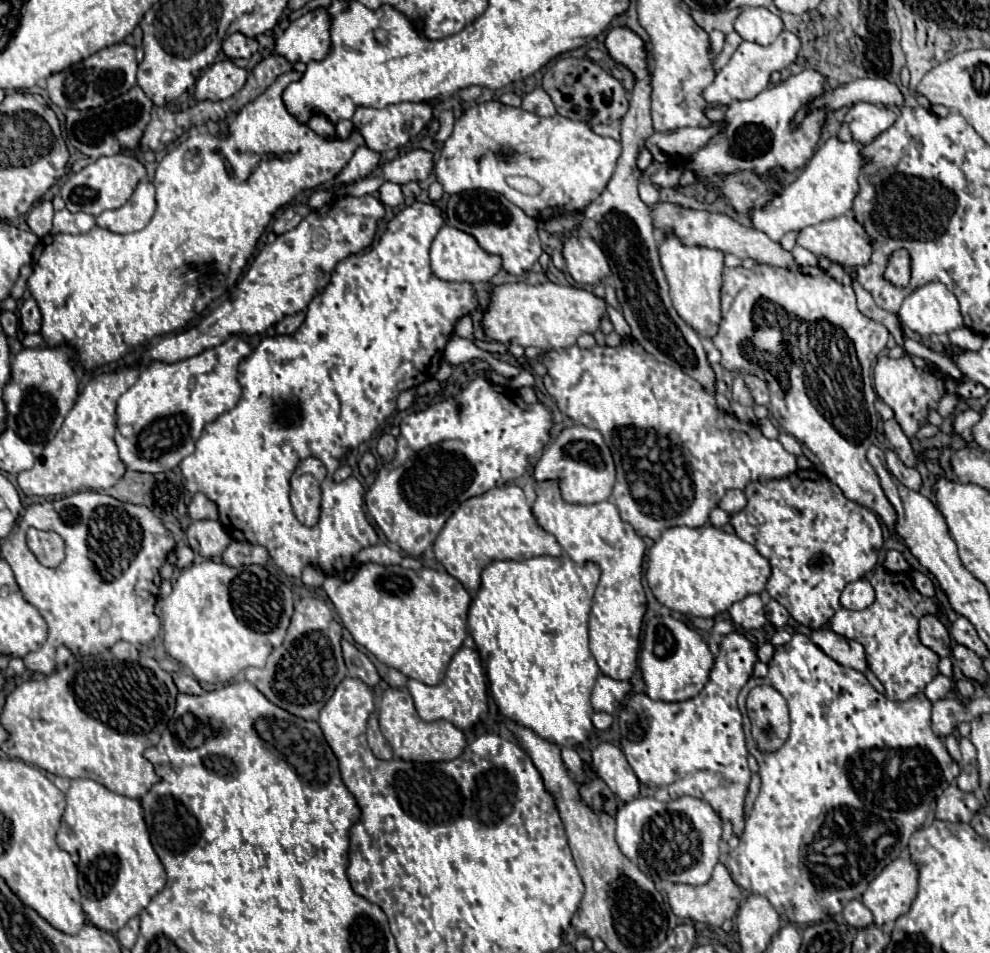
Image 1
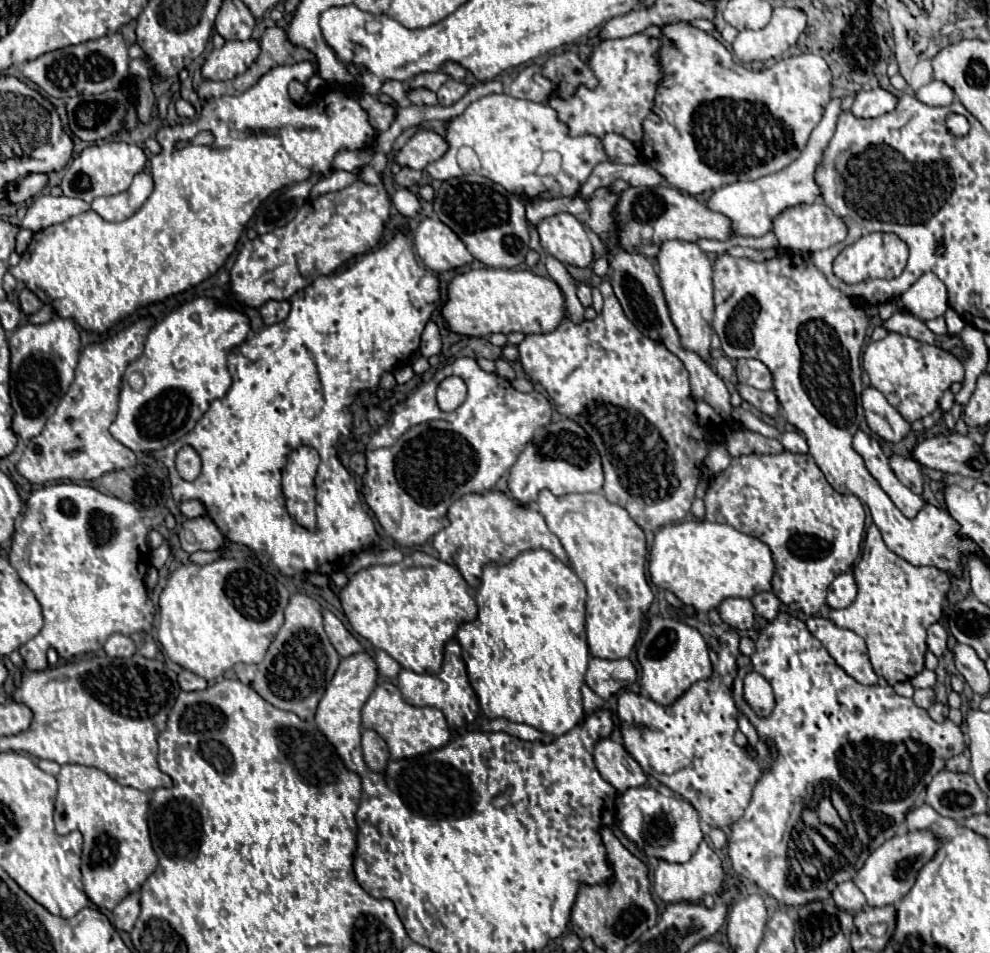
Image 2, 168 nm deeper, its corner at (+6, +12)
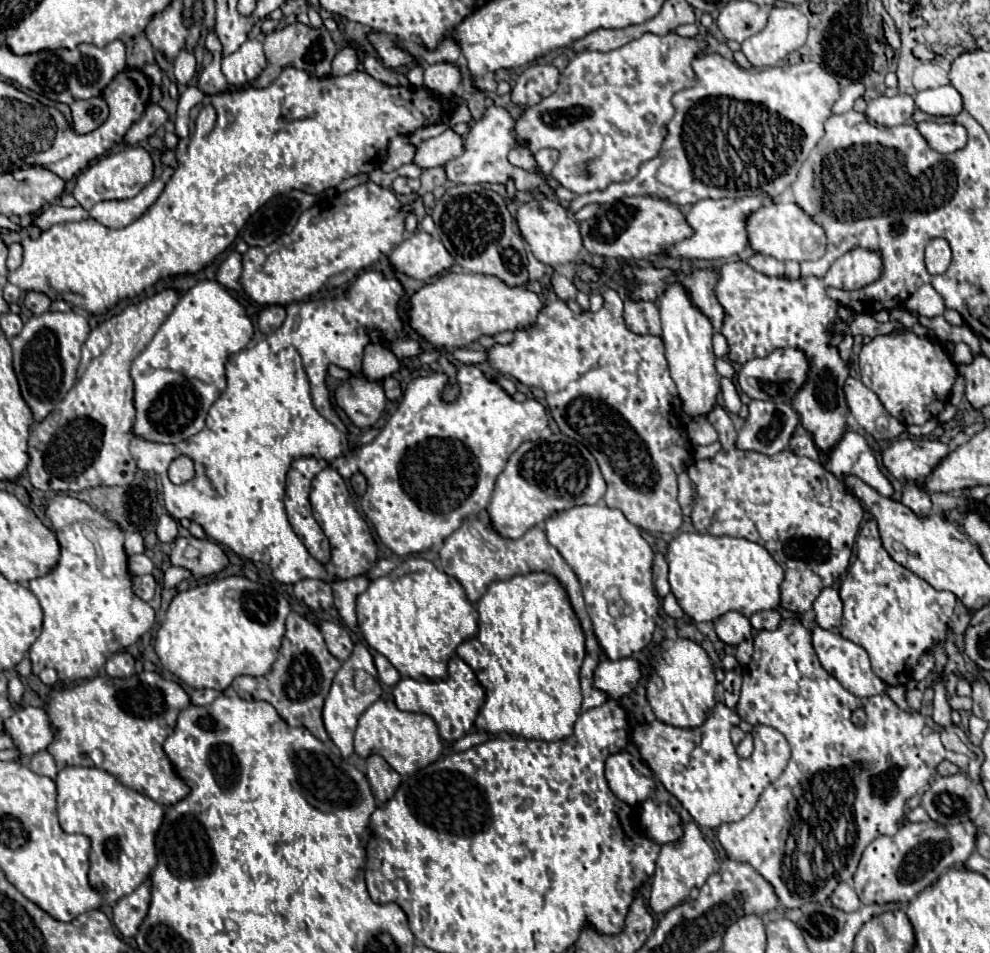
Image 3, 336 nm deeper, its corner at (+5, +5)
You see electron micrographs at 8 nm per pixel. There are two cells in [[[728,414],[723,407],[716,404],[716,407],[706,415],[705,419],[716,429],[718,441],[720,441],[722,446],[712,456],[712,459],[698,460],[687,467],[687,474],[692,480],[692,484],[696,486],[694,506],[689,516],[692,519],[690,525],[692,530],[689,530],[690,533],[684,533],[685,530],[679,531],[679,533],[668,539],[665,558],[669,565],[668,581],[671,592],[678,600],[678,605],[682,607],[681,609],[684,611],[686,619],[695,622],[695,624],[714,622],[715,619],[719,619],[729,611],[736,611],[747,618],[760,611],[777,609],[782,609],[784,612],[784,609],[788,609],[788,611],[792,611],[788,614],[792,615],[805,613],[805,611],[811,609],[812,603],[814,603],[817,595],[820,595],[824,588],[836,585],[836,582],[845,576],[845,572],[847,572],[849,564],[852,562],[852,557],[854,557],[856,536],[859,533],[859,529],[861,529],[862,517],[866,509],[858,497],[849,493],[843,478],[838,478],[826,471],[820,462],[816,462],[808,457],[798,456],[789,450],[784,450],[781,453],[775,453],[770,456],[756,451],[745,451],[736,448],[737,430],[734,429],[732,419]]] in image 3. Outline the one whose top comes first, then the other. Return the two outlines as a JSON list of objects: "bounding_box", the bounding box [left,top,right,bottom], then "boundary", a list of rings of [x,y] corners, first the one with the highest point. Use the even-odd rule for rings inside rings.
[{"bounding_box":[687,404,866,615],"boundary":[[[716,404],[706,415],[722,446],[712,459],[687,467],[696,486],[690,527],[704,535],[744,538],[762,545],[784,570],[780,609],[792,615],[805,613],[824,588],[845,576],[866,509],[849,493],[843,478],[826,471],[820,462],[789,450],[770,456],[736,448],[737,430],[728,414]]]},{"bounding_box":[665,530,784,622],"boundary":[[[689,530],[690,533],[679,531],[668,539],[665,558],[669,565],[668,581],[671,592],[682,607],[686,619],[695,622],[714,622],[729,611],[751,617],[760,611],[777,610],[781,606],[781,585],[784,582],[784,570],[772,555],[758,543],[737,537],[713,537]]]}]

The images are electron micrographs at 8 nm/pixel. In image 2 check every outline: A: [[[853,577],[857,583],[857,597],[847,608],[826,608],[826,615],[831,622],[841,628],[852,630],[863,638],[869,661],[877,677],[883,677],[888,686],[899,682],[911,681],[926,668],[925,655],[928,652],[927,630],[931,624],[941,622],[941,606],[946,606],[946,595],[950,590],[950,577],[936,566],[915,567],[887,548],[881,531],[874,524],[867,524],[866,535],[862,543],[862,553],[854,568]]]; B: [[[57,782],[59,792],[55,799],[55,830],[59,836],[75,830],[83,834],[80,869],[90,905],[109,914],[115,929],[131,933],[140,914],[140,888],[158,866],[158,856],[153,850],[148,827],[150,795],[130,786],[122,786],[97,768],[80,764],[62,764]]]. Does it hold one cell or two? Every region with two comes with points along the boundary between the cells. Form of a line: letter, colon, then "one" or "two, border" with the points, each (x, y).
A: one
B: two, border (139, 893), (131, 891), (111, 911), (110, 915)

